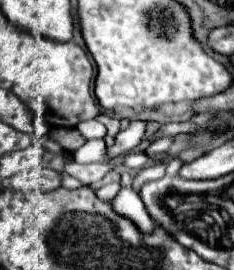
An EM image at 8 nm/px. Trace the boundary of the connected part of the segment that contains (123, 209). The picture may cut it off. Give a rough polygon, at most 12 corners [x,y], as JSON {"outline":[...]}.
{"outline":[[121,176],[121,190],[111,200],[117,214],[139,228],[153,232],[139,194],[133,190],[133,178]]}

